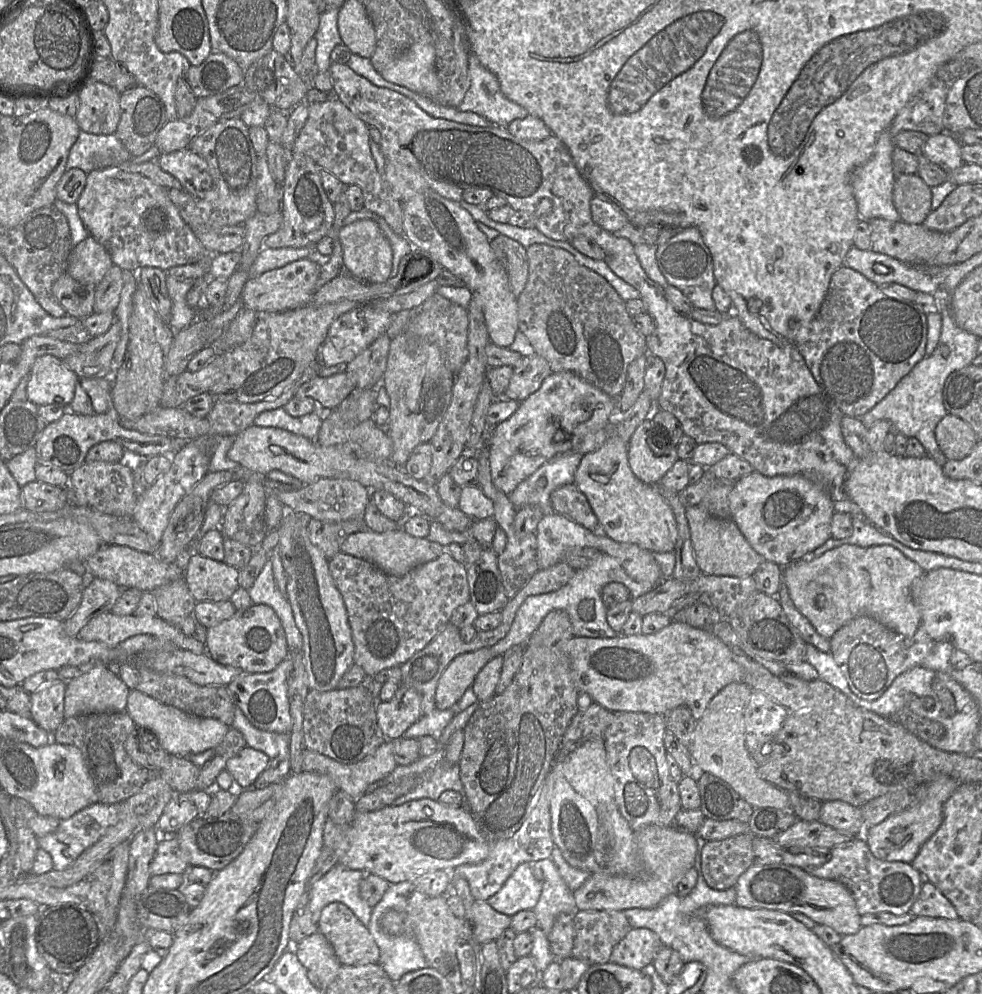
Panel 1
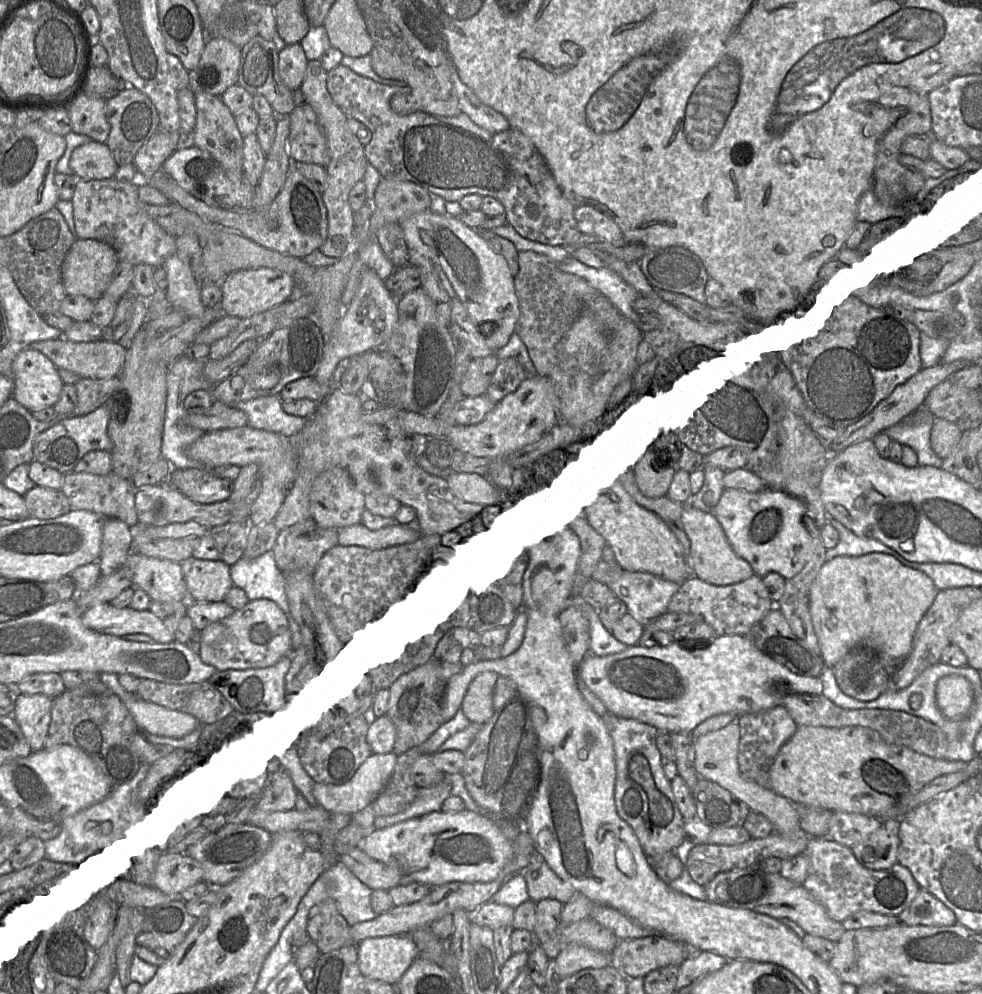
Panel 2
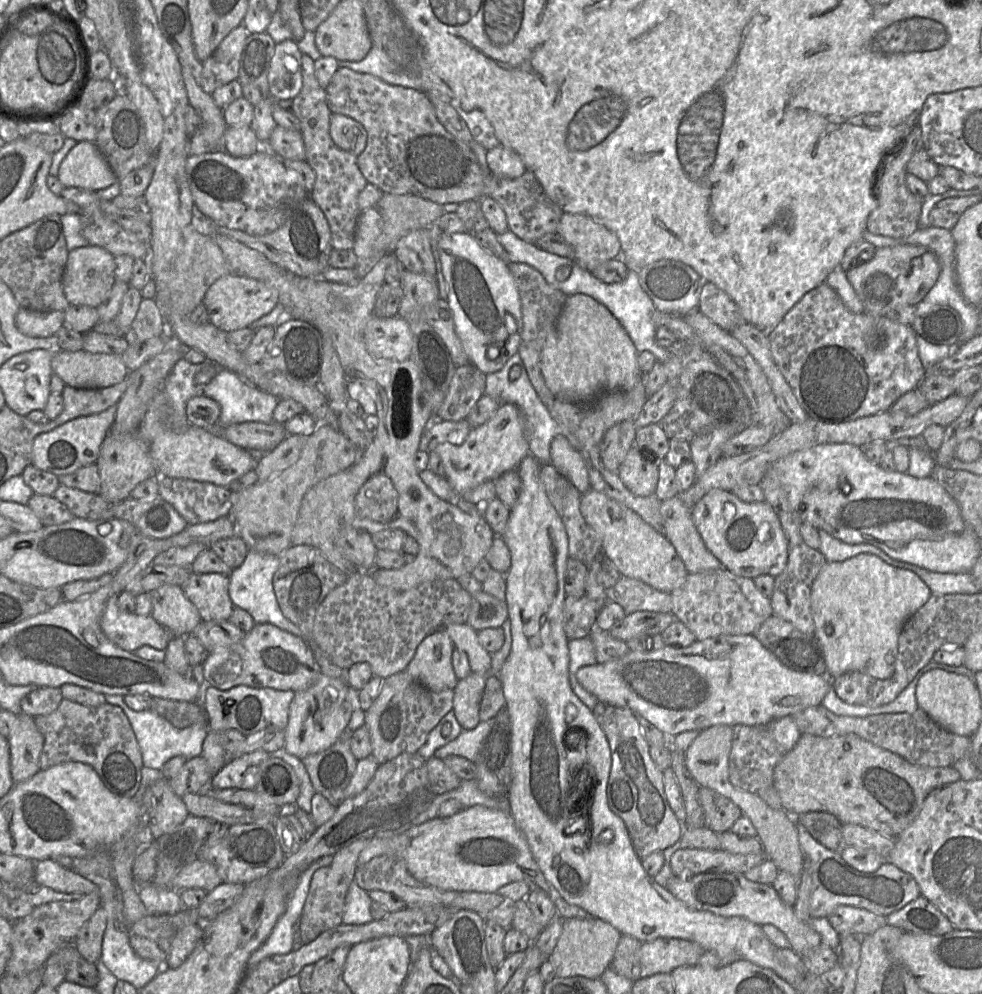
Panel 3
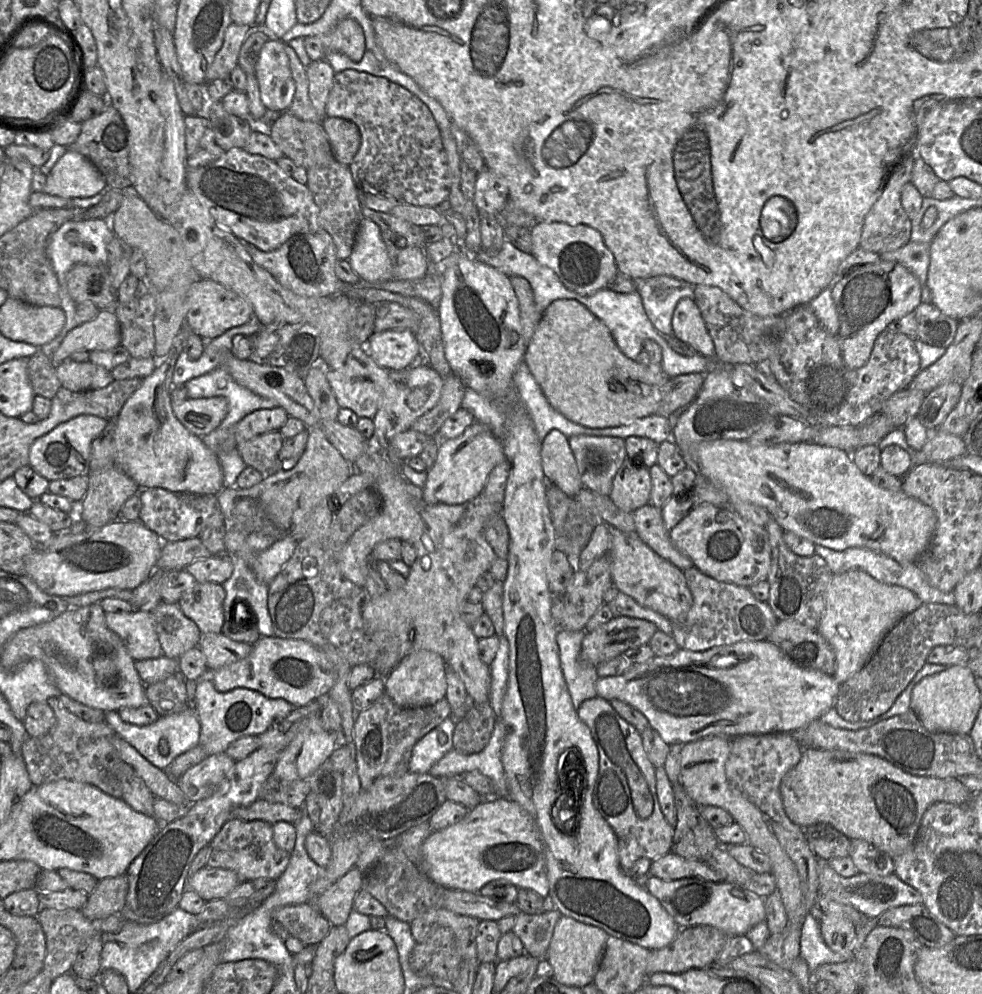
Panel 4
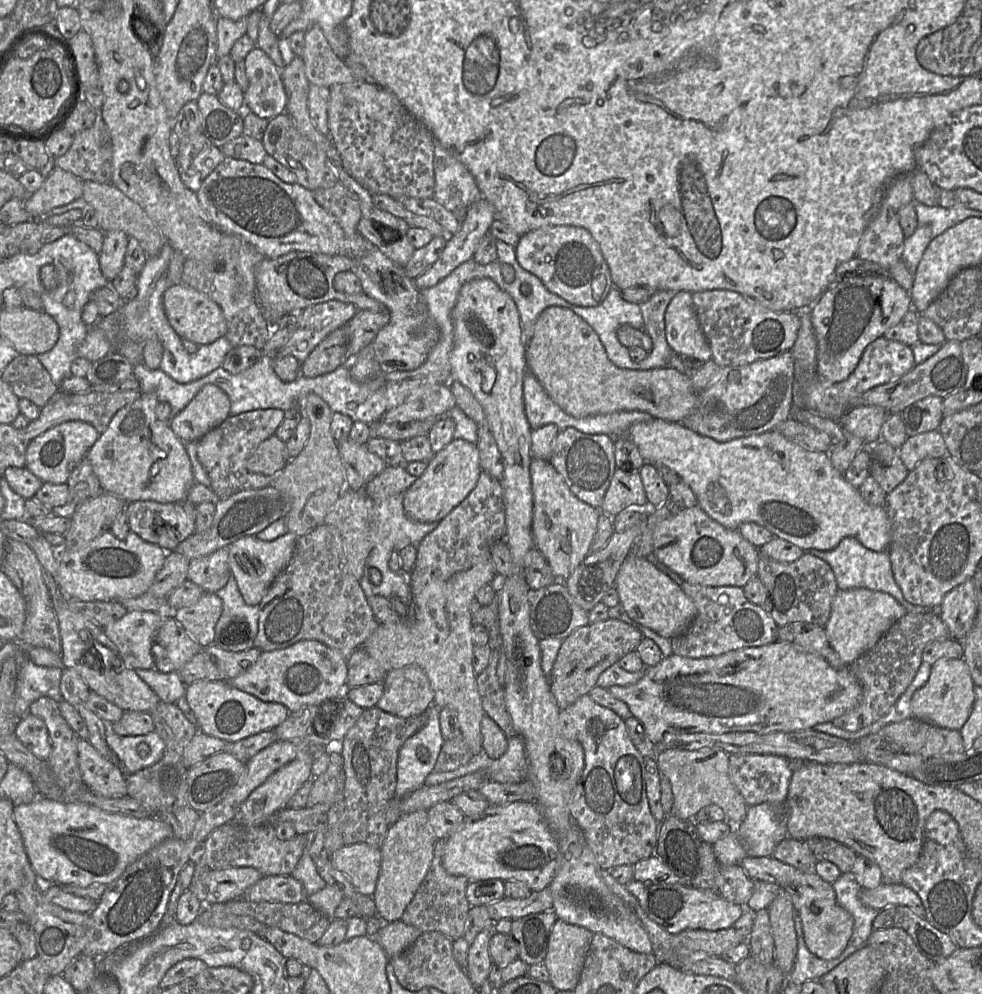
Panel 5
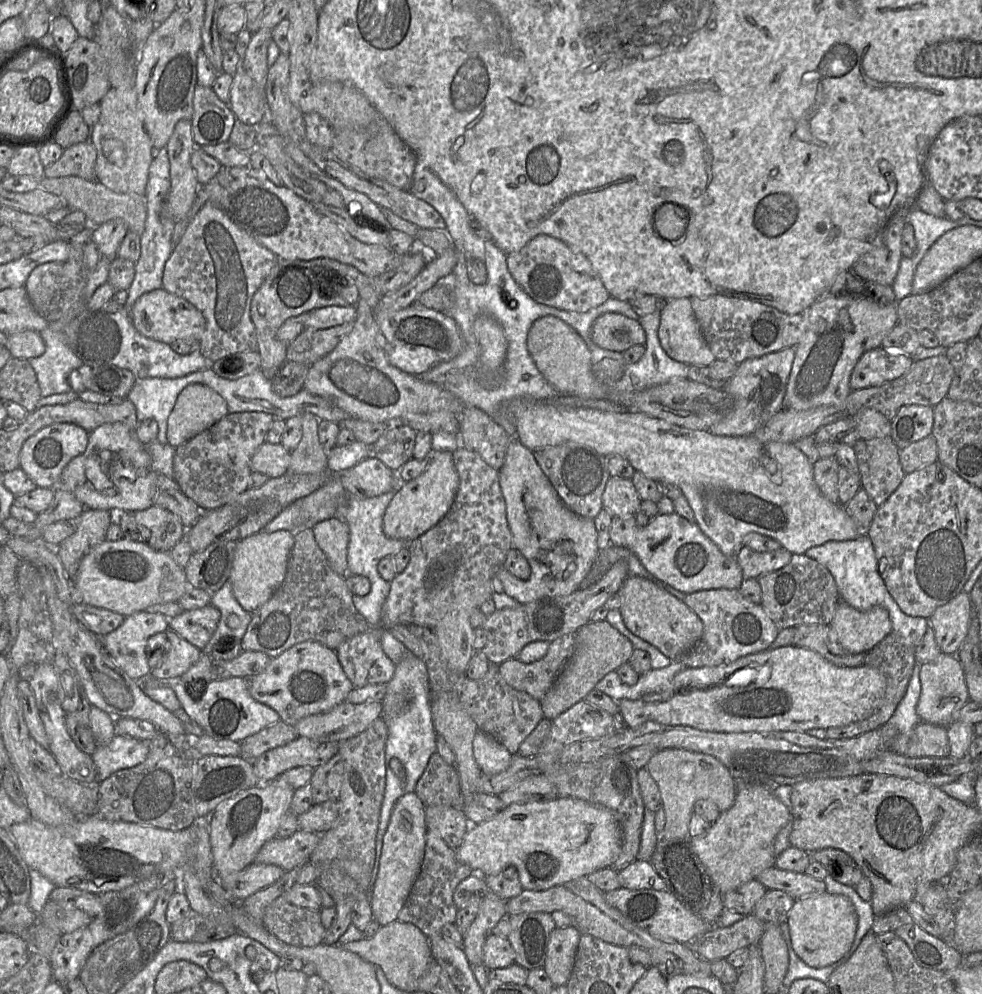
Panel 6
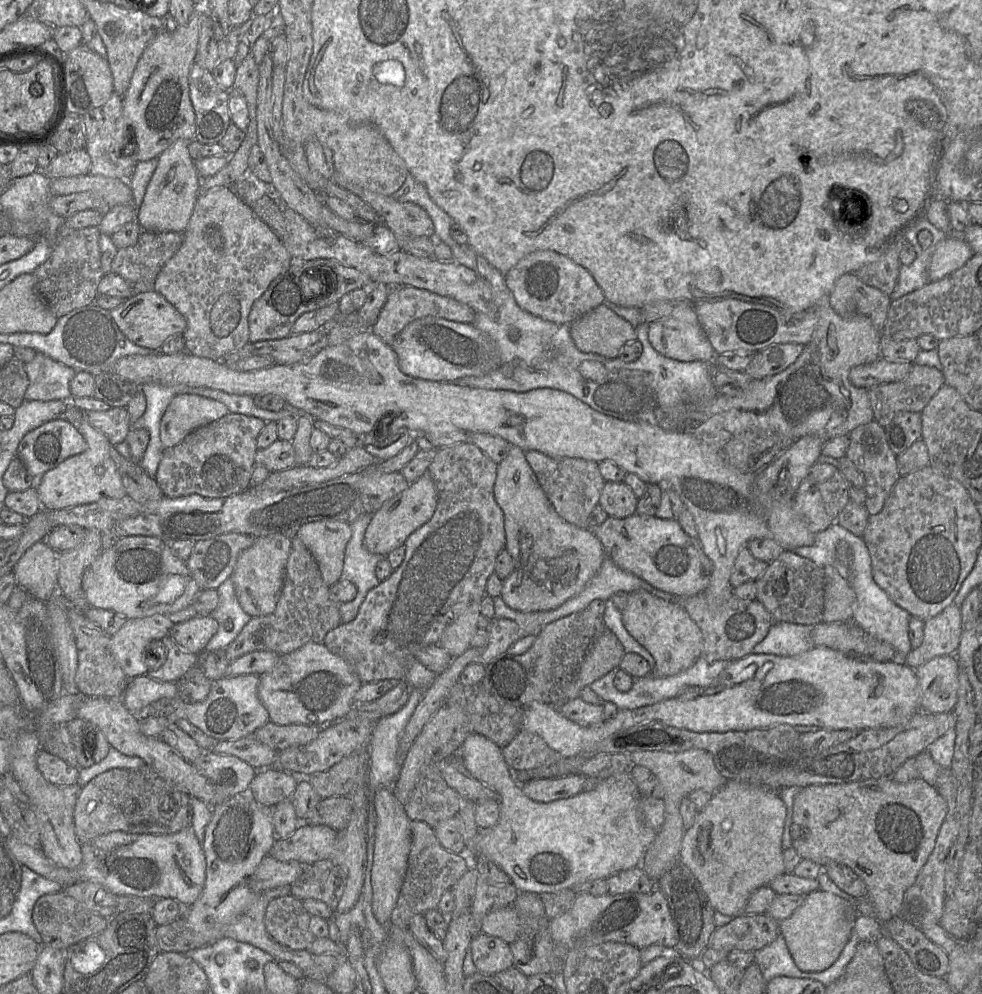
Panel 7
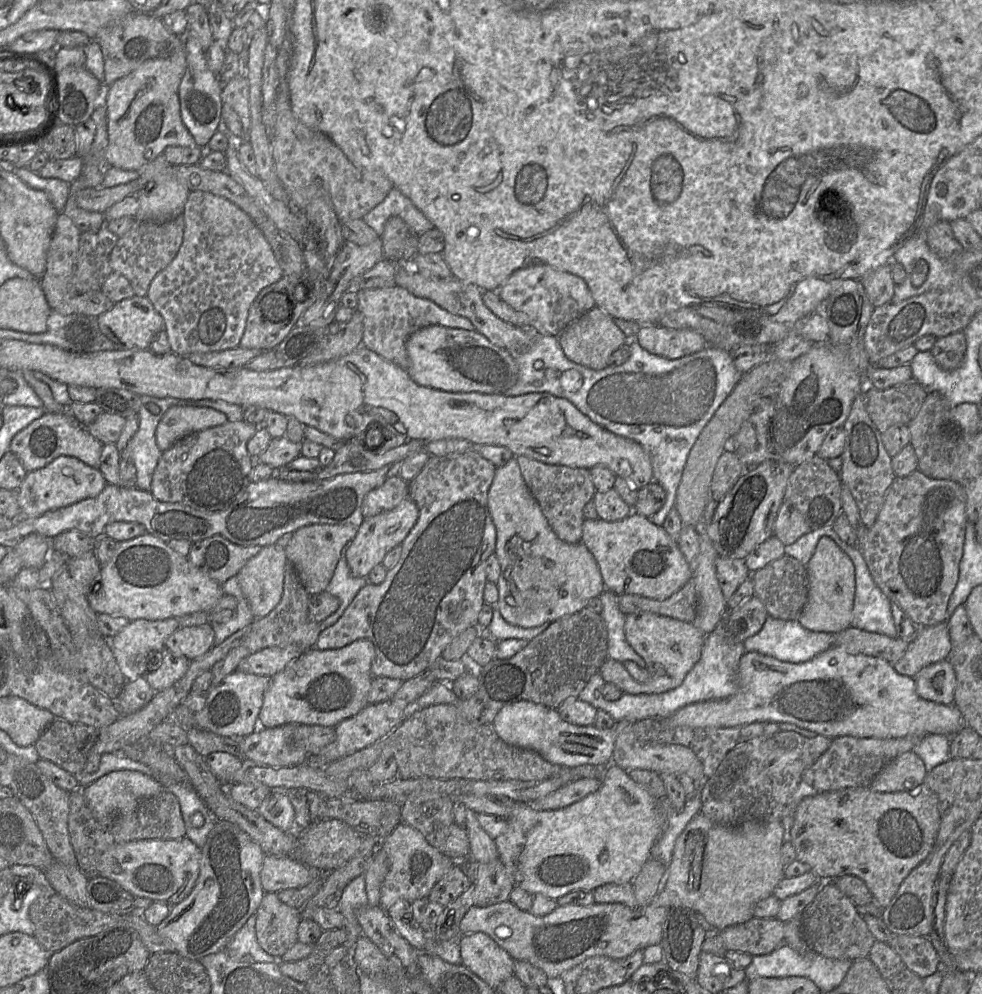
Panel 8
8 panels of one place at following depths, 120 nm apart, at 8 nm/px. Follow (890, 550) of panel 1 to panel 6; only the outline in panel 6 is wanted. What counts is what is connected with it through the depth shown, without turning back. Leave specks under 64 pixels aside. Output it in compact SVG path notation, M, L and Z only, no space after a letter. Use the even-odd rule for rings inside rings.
M839 601L830 623L841 646L853 654L866 654L892 632L889 613L881 607L859 611Z

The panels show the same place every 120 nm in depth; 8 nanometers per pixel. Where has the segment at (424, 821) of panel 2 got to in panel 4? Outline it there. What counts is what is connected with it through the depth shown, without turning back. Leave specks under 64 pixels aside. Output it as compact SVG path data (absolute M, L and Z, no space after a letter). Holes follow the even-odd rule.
M510 798L484 799L456 824L432 831L421 847L420 868L435 883L449 889L478 893L488 882L507 880L518 888L534 890L543 898L549 896L544 843L534 818ZM352 867L316 900L316 908L332 926L344 925L353 909L353 900L362 888L365 875Z

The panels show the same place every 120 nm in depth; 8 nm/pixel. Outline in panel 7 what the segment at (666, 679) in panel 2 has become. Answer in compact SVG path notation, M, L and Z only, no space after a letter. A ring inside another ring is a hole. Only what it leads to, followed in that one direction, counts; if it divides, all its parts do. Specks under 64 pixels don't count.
M813 647L795 656L783 657L772 654L749 654L730 661L717 681L708 687L689 686L676 698L660 701L636 709L620 710L617 716L593 726L581 726L565 718L558 708L544 703L524 706L522 730L541 736L550 748L562 757L597 752L598 744L607 738L650 721L693 732L747 731L767 728L778 724L813 725L824 730L852 730L896 727L921 712L920 692L916 670L906 666L898 658L892 662L859 662L828 647Z

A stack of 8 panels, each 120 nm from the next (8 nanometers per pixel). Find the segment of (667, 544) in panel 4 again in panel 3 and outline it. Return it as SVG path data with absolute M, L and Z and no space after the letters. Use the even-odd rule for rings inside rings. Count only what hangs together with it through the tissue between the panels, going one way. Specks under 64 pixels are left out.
M678 496L662 501L660 513L663 534L675 547L688 574L723 568L706 548L693 522L691 511Z

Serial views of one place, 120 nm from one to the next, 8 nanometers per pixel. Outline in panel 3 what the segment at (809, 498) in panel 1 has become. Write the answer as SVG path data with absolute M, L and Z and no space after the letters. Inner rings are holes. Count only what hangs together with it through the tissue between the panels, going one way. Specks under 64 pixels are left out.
M713 489L691 511L706 548L731 573L754 579L762 574L776 577L788 560L788 542L779 517L765 501L746 503L731 491Z

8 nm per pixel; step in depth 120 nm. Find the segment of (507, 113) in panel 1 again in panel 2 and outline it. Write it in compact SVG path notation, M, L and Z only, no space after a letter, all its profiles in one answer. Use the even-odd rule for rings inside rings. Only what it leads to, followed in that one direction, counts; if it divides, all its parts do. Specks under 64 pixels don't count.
M453 72L452 82L460 110L476 125L492 134L510 128L507 119L498 111L481 102L476 94L460 80L457 72Z

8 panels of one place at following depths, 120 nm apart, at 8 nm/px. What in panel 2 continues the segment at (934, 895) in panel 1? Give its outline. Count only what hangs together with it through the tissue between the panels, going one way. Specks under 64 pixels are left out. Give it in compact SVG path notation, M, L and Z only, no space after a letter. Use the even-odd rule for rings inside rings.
M921 888L911 904L897 917L899 923L908 926L952 926L957 923L952 910Z

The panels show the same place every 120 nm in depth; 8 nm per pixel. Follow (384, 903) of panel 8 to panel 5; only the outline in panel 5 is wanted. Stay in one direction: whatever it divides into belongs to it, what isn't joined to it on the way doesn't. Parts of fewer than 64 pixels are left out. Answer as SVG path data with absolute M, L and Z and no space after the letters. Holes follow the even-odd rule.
M437 839L429 870L400 920L422 933L438 931L455 940L464 936L467 914L471 908L466 898L466 888L470 881L464 876L452 875L445 870L442 862L443 853L444 842Z

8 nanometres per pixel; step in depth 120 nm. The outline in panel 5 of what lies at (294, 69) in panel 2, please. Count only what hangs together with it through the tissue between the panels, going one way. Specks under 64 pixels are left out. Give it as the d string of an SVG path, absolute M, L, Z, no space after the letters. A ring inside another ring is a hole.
M255 46L244 59L248 88L244 95L244 111L260 118L273 119L286 110L287 95L281 71L270 57Z

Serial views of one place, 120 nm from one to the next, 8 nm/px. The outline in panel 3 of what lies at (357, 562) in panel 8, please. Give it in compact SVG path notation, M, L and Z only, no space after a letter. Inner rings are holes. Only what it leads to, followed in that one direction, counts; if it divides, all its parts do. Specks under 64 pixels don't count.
M503 403L496 413L484 424L473 427L461 444L444 442L434 451L440 456L444 468L444 478L462 495L488 480L496 480L500 475L517 468L529 451L524 435L524 422L520 409L511 403Z

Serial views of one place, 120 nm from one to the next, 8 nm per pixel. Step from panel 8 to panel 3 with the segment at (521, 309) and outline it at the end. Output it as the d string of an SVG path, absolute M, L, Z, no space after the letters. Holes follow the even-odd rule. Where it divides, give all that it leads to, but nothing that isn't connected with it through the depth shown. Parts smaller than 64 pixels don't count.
M563 213L556 234L572 246L573 259L589 272L607 260L621 258L616 234L587 215Z

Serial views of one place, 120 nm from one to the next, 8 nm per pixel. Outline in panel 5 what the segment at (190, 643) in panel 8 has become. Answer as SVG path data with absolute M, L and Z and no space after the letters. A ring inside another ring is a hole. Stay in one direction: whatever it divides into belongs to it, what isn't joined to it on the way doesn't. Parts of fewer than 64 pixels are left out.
M204 592L194 604L173 611L172 616L202 648L207 648L215 642L215 626L222 611L221 598Z

